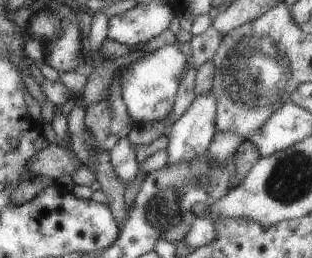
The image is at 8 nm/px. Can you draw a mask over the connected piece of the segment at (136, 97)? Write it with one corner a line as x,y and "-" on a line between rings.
178,44
153,50
142,59
130,63
120,79
122,102
130,121
137,125
158,122
170,113
177,95
178,80
189,58
180,51

